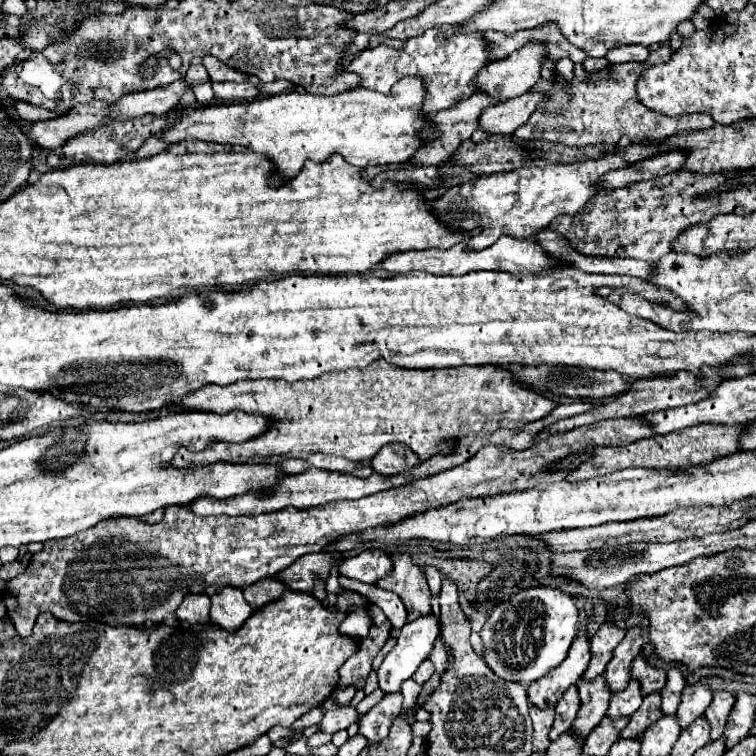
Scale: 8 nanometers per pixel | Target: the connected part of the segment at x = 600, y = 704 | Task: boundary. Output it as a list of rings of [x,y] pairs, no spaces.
[[[597,677],[595,681],[579,681],[577,683],[579,695],[581,695],[581,709],[577,713],[577,719],[573,723],[571,733],[579,739],[587,739],[587,735],[601,723],[601,719],[607,713],[609,707],[609,687],[603,677]]]

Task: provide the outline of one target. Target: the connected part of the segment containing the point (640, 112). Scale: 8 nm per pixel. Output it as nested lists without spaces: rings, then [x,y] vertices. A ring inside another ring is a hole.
[[[667,45],[651,51],[645,63],[621,63],[609,65],[597,73],[587,73],[583,65],[573,67],[573,79],[565,81],[559,73],[553,73],[551,79],[539,79],[531,91],[539,91],[545,95],[545,101],[533,111],[525,125],[521,125],[515,135],[523,141],[527,139],[545,139],[553,143],[563,143],[569,147],[585,147],[595,143],[617,143],[621,135],[627,135],[633,143],[639,141],[663,141],[675,133],[687,129],[707,129],[715,121],[709,115],[679,115],[675,119],[667,115],[659,115],[647,107],[643,107],[635,93],[635,83],[645,71],[645,67],[665,63],[671,57],[671,49]]]

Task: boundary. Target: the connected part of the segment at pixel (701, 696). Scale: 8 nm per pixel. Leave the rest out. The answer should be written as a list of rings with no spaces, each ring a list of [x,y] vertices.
[[[701,683],[687,685],[681,697],[681,705],[677,709],[677,721],[681,729],[687,729],[697,717],[701,717],[709,707],[711,699],[713,699],[713,693],[709,687],[703,687]]]

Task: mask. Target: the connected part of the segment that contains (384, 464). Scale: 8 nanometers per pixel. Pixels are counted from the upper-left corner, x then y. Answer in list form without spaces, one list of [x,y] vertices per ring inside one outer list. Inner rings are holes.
[[[393,443],[393,445],[385,445],[371,461],[371,467],[379,473],[379,475],[385,475],[385,477],[391,477],[391,475],[399,475],[399,473],[407,473],[411,471],[413,467],[417,467],[421,461],[419,457],[409,449],[409,447],[403,447],[399,443]]]

